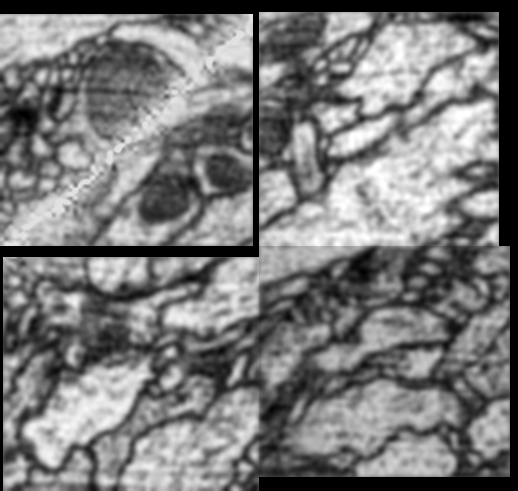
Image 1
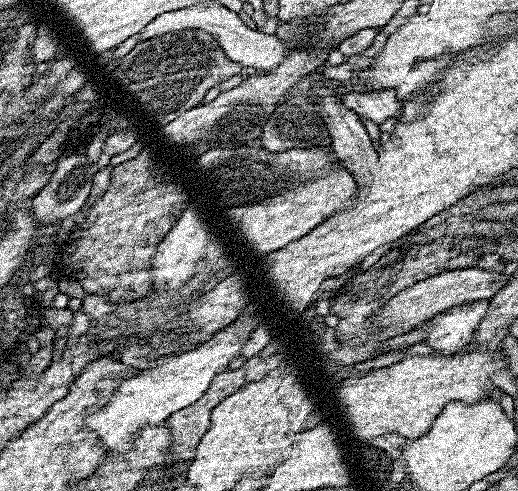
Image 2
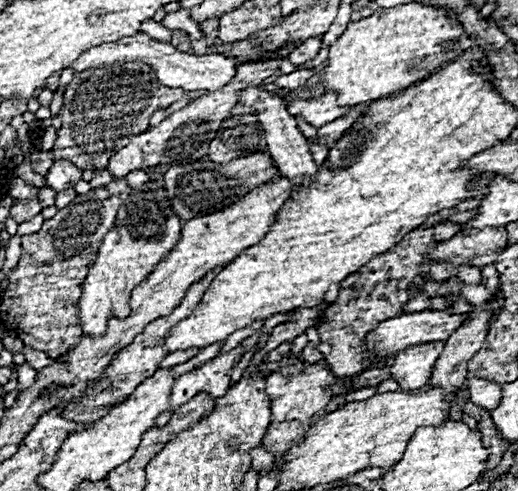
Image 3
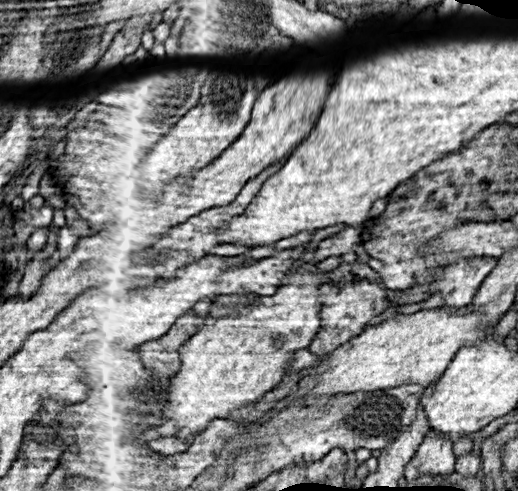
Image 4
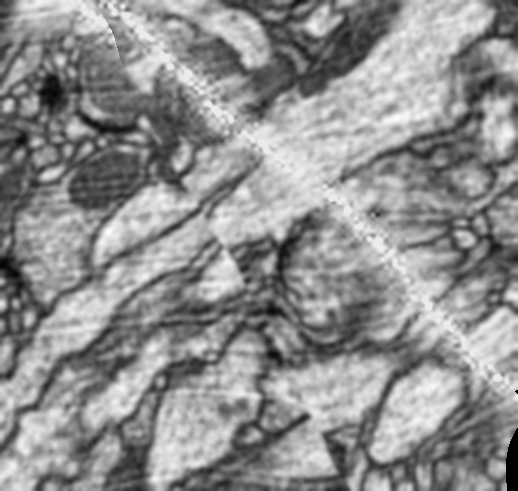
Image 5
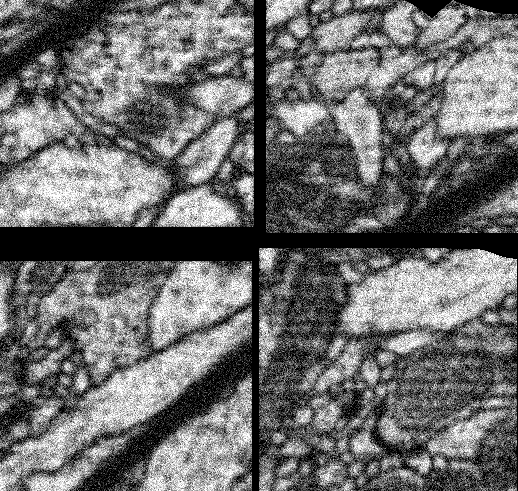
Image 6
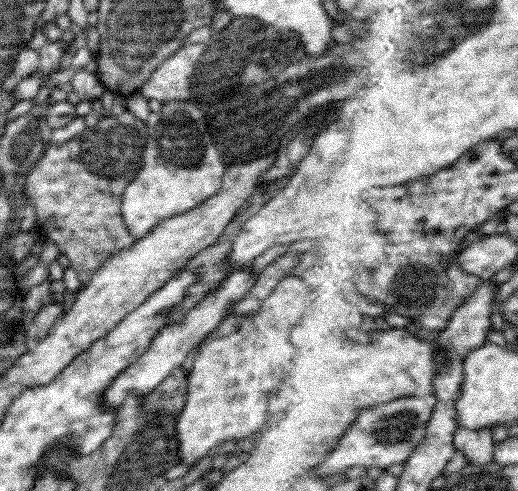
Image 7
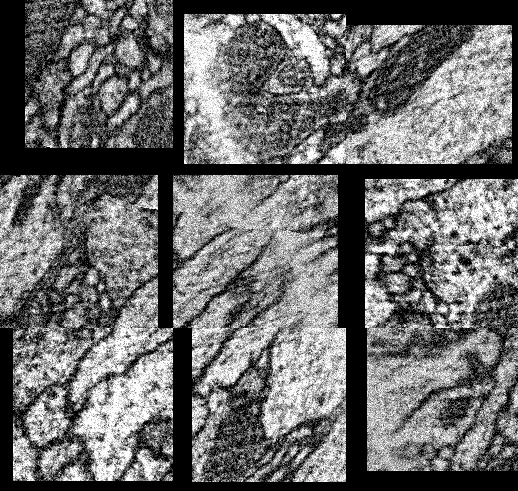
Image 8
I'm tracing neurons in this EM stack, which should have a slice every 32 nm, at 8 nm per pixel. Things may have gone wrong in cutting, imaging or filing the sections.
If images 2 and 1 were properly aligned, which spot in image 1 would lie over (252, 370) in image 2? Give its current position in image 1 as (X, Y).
(170, 405)

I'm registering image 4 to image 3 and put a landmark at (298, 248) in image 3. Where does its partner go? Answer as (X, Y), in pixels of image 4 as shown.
(345, 149)

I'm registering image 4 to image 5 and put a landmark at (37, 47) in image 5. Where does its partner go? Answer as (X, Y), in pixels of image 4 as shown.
(138, 21)

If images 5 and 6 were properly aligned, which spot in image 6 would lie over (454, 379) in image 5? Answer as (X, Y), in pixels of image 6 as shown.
(228, 213)

